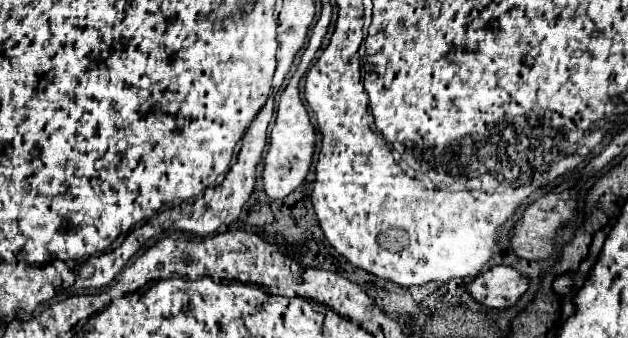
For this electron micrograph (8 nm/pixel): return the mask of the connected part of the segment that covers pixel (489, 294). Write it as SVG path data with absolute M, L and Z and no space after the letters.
M505 265L493 267L481 273L473 283L469 283L469 293L473 295L473 299L493 309L513 307L527 289L529 277Z

